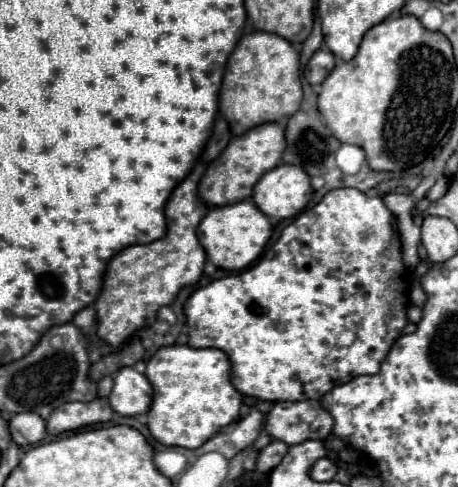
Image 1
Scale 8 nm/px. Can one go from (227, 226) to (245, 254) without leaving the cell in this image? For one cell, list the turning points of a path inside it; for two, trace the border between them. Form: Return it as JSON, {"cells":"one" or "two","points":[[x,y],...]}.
{"cells":"one","points":[[245,253]]}

